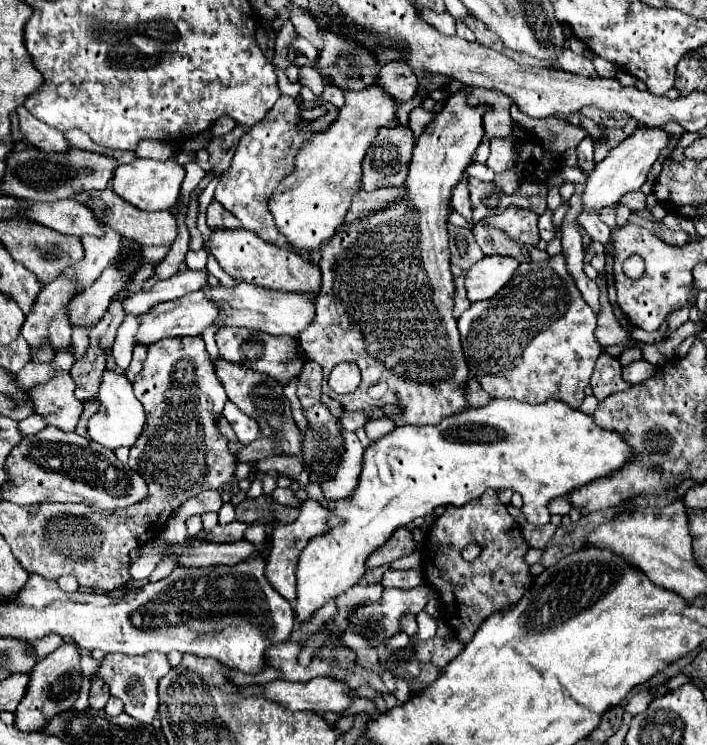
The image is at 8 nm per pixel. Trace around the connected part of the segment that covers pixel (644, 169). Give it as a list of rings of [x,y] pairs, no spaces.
[[[636,128],[624,142],[620,142],[616,148],[608,152],[608,156],[596,164],[594,172],[588,176],[586,190],[582,196],[584,208],[590,208],[598,214],[604,206],[614,206],[622,194],[640,190],[640,186],[646,182],[646,174],[652,168],[652,164],[660,158],[662,150],[670,146],[674,136],[666,132],[664,128]]]

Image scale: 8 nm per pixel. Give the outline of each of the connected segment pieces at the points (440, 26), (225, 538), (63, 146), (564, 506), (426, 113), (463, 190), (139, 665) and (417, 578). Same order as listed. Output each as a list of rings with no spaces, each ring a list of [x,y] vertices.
[[[418,8],[418,16],[424,22],[428,22],[432,28],[436,28],[442,36],[454,36],[456,34],[456,28],[454,28],[456,20],[448,12],[438,14],[438,12],[430,10],[430,8]]]
[[[230,522],[228,526],[216,526],[212,532],[198,532],[196,536],[188,538],[188,542],[192,540],[200,540],[200,542],[238,542],[242,540],[242,534],[248,526],[242,522]]]
[[[20,106],[16,112],[20,116],[20,132],[22,132],[22,136],[32,146],[36,146],[38,150],[44,150],[44,152],[68,152],[70,148],[74,148],[64,138],[64,134],[60,130],[54,130],[48,124],[40,122],[24,106]]]
[[[560,496],[560,498],[554,498],[554,500],[550,500],[550,504],[548,504],[548,510],[550,510],[550,514],[560,514],[560,516],[568,514],[568,510],[570,510],[568,498],[566,498],[566,496]]]
[[[422,106],[414,108],[410,112],[410,130],[414,132],[414,138],[418,138],[422,132],[424,132],[424,126],[434,118],[434,112],[432,110],[426,110]]]
[[[464,174],[464,178],[452,188],[452,206],[456,208],[456,212],[460,212],[466,220],[470,220],[470,198],[468,198],[468,174]]]
[[[146,652],[142,656],[124,656],[124,654],[106,654],[96,672],[110,686],[110,694],[124,702],[124,712],[136,718],[138,722],[150,724],[156,718],[158,710],[158,680],[170,672],[168,656],[162,652]]]
[[[388,570],[382,578],[384,588],[416,588],[424,582],[422,570]]]

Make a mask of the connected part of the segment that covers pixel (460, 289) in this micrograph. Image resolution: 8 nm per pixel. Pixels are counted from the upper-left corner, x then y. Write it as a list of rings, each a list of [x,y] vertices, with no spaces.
[[[458,276],[454,278],[454,284],[456,284],[456,296],[454,296],[454,318],[458,320],[460,314],[464,310],[470,308],[470,302],[466,298],[466,288],[464,288],[464,276]]]

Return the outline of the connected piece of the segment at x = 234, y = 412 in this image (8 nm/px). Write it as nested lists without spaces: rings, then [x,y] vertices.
[[[228,400],[223,409],[223,414],[228,418],[232,430],[236,432],[238,440],[242,444],[248,444],[252,440],[256,440],[260,436],[260,426],[258,422],[248,416],[248,414],[243,413],[233,402]]]

